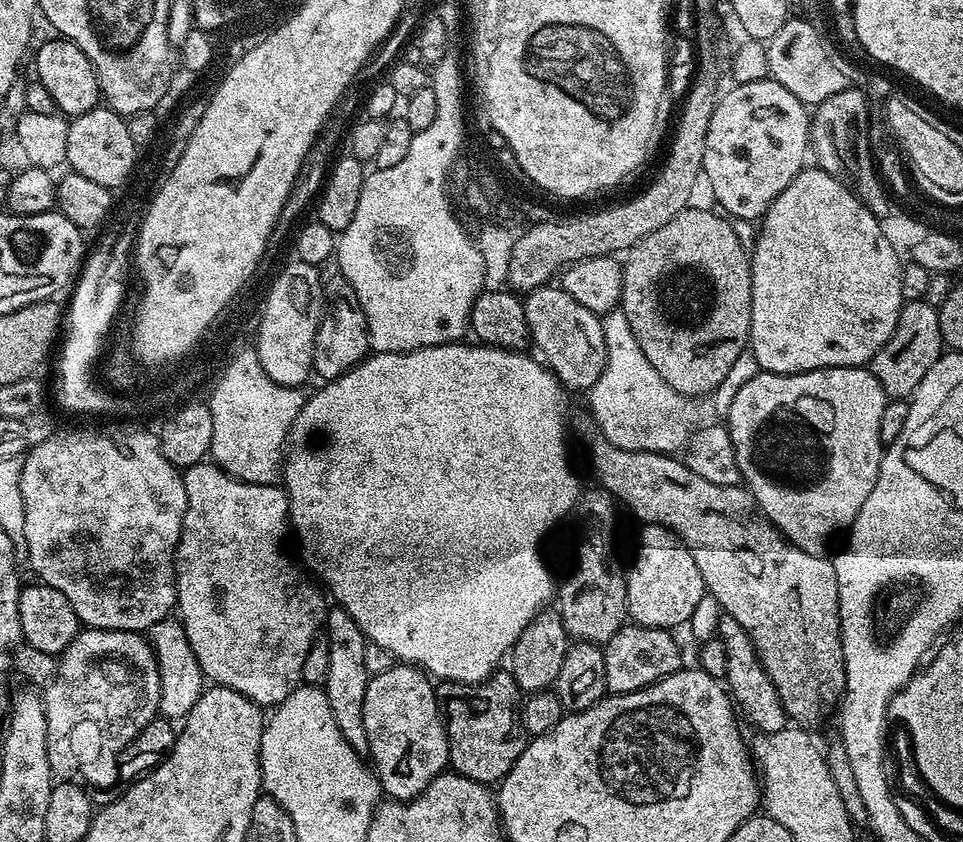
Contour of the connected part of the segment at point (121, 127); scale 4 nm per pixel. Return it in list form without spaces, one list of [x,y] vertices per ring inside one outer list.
[[[98,106],[81,116],[68,120],[66,134],[66,164],[82,178],[91,178],[98,186],[119,190],[128,180],[132,167],[138,164],[138,147],[130,138],[128,121],[107,106]]]

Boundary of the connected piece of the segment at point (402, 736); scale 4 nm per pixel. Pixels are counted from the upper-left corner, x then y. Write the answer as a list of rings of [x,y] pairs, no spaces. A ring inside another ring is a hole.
[[[393,663],[390,670],[372,676],[366,686],[366,703],[362,705],[362,722],[366,722],[368,756],[385,797],[396,802],[412,800],[428,789],[430,782],[449,767],[448,735],[444,729],[442,709],[436,699],[436,688],[427,672],[415,664]]]

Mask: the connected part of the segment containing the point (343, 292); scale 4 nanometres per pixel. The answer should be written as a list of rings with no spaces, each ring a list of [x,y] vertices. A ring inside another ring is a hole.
[[[339,274],[333,276],[333,280],[329,279],[324,286],[324,295],[331,303],[325,307],[324,315],[320,318],[320,325],[314,338],[314,350],[312,351],[312,371],[317,377],[320,375],[319,379],[324,382],[337,380],[339,376],[349,372],[354,365],[359,364],[370,352],[366,314],[362,314],[360,305],[355,301],[354,286],[350,286],[350,282],[346,282]]]

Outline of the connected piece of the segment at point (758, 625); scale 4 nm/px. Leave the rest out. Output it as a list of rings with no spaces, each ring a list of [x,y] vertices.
[[[588,414],[578,417],[577,420],[575,417],[574,432],[575,435],[577,432],[584,439],[584,444],[588,447],[588,456],[592,459],[592,472],[596,475],[597,482],[600,483],[597,485],[603,491],[609,492],[612,495],[613,501],[619,502],[621,505],[624,503],[640,519],[639,523],[641,525],[661,524],[663,528],[672,529],[679,536],[680,541],[688,547],[690,554],[694,554],[694,562],[698,562],[698,574],[702,574],[702,582],[704,583],[707,595],[713,596],[720,604],[721,613],[734,618],[734,622],[738,622],[738,626],[742,626],[742,630],[746,630],[750,642],[754,642],[754,650],[758,654],[758,658],[770,678],[770,682],[774,682],[774,690],[778,690],[778,698],[782,698],[782,706],[786,710],[789,721],[795,722],[800,726],[812,726],[808,724],[820,724],[831,712],[833,715],[837,711],[838,705],[844,695],[846,670],[844,669],[842,638],[840,637],[840,615],[838,614],[838,574],[834,574],[832,560],[828,556],[806,554],[806,550],[802,550],[790,543],[770,521],[764,519],[760,509],[756,507],[756,499],[752,497],[747,487],[740,484],[706,482],[706,478],[701,478],[698,474],[694,474],[694,470],[690,470],[683,459],[677,458],[672,454],[622,450],[614,446],[600,433],[599,426],[596,425],[591,415]]]

